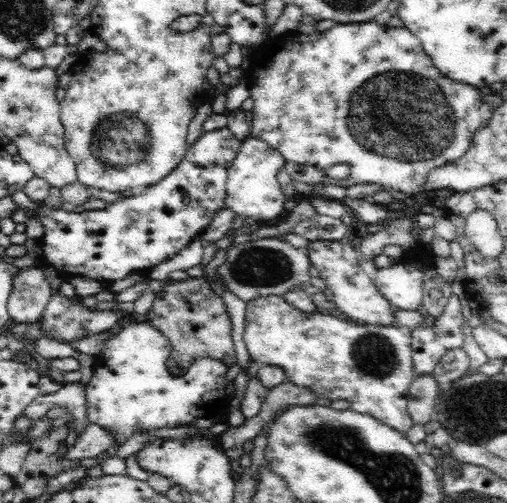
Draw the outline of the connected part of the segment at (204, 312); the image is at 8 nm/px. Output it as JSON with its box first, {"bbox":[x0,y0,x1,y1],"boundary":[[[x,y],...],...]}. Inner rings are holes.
{"bbox":[148,277,237,376],"boundary":[[[201,277],[171,283],[156,295],[148,312],[149,323],[157,327],[172,346],[167,370],[175,376],[183,376],[193,361],[203,358],[219,361],[227,367],[237,364],[230,316],[224,300],[213,291],[209,280]]]}

